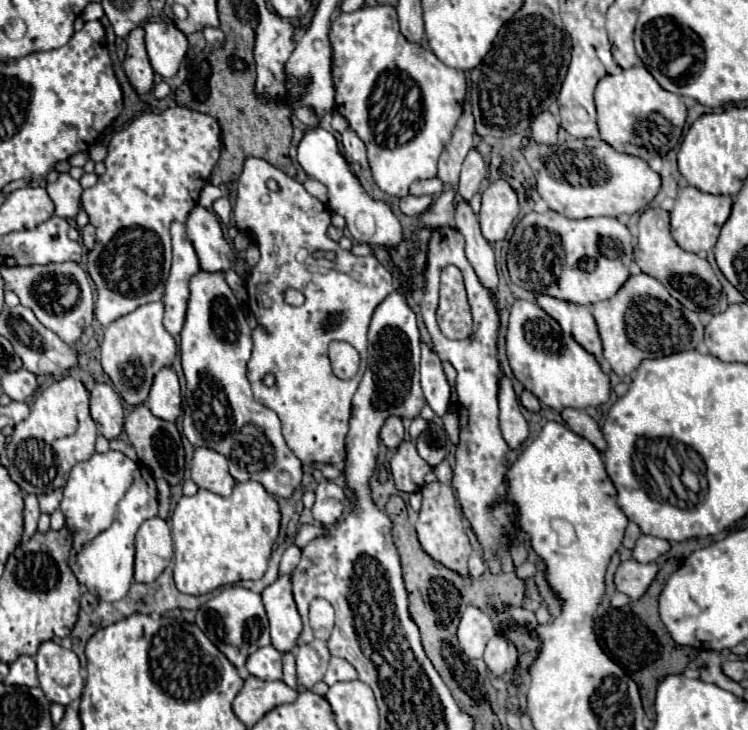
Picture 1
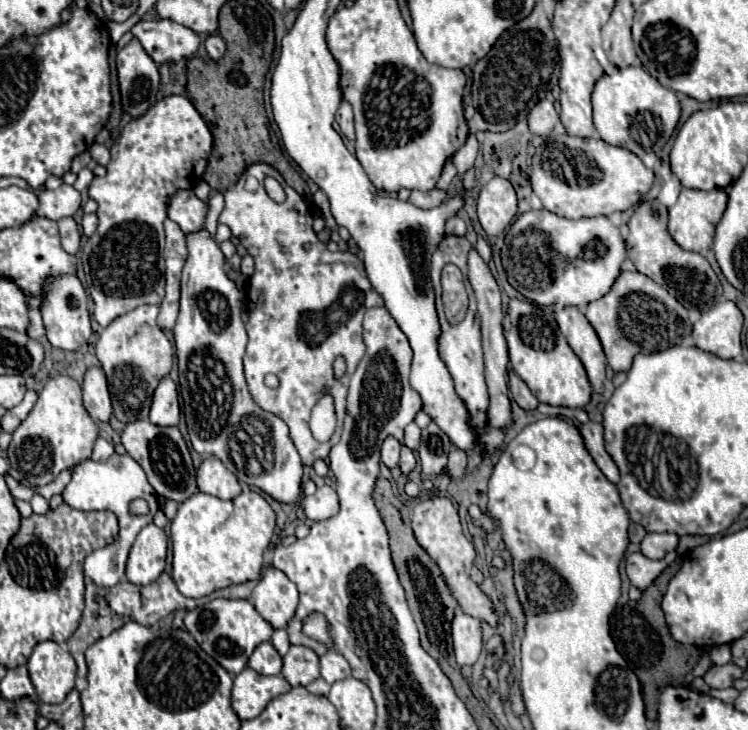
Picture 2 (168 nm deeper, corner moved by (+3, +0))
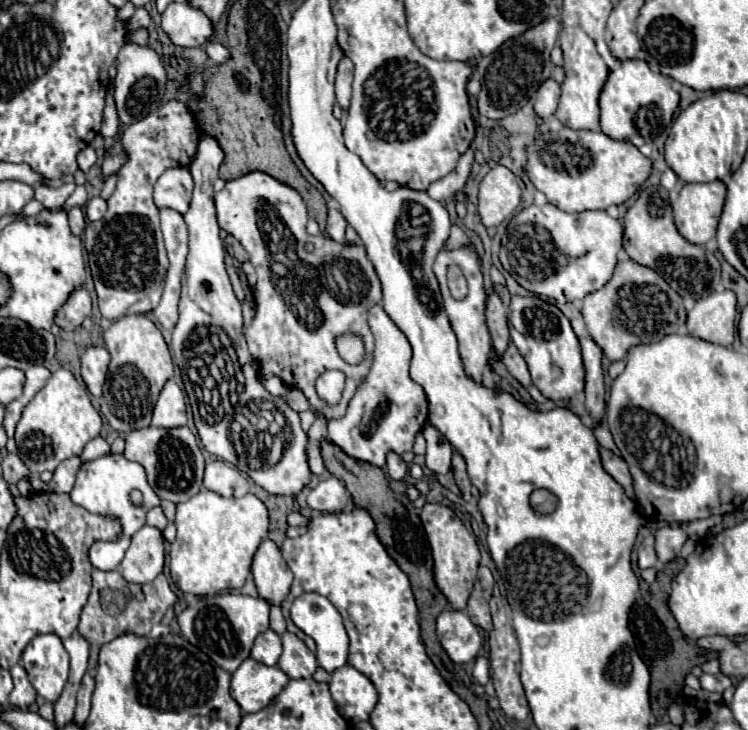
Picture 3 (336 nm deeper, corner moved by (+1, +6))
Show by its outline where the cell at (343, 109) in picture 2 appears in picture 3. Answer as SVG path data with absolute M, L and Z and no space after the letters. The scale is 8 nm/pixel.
M342 57L340 65L338 65L338 75L336 75L336 99L344 111L348 111L348 107L350 107L352 71L354 71L354 65L350 63L350 59Z

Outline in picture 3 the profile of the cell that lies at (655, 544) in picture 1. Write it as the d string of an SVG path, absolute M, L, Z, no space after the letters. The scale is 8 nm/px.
M666 525L666 527L658 529L654 533L654 541L656 541L654 549L656 549L658 561L662 565L668 563L668 561L672 561L680 553L680 549L682 549L682 545L684 545L686 539L688 539L686 531L682 531L678 525Z

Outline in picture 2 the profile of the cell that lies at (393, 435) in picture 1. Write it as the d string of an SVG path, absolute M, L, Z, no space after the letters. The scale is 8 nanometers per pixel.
M388 437L382 445L382 463L388 469L398 467L398 455L400 455L400 443L394 437Z

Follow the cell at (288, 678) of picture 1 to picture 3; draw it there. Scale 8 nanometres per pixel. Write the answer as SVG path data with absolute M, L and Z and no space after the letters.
M276 605L270 607L270 629L272 629L274 633L278 633L278 635L286 633L286 621L284 621L284 615L282 615L280 607L276 607Z

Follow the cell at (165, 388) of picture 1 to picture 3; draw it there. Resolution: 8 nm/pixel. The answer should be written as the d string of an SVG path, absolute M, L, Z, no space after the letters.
M168 379L164 389L160 391L160 397L154 405L154 417L152 425L172 429L186 425L186 405L184 405L184 395L180 387L176 385L174 379Z

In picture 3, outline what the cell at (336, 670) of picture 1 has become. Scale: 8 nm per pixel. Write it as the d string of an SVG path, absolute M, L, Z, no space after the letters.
M318 593L300 595L290 609L290 617L296 627L300 627L308 637L312 637L316 641L316 645L318 645L316 657L318 657L318 665L322 669L326 669L328 673L334 673L336 669L340 669L348 663L348 635L342 625L340 613L326 597L322 597Z

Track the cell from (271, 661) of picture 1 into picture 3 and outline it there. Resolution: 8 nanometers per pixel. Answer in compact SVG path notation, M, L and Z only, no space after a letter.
M268 629L256 637L254 647L252 647L252 657L256 661L260 661L268 667L274 667L278 663L280 653L282 653L282 643L280 643L280 637L272 629Z

